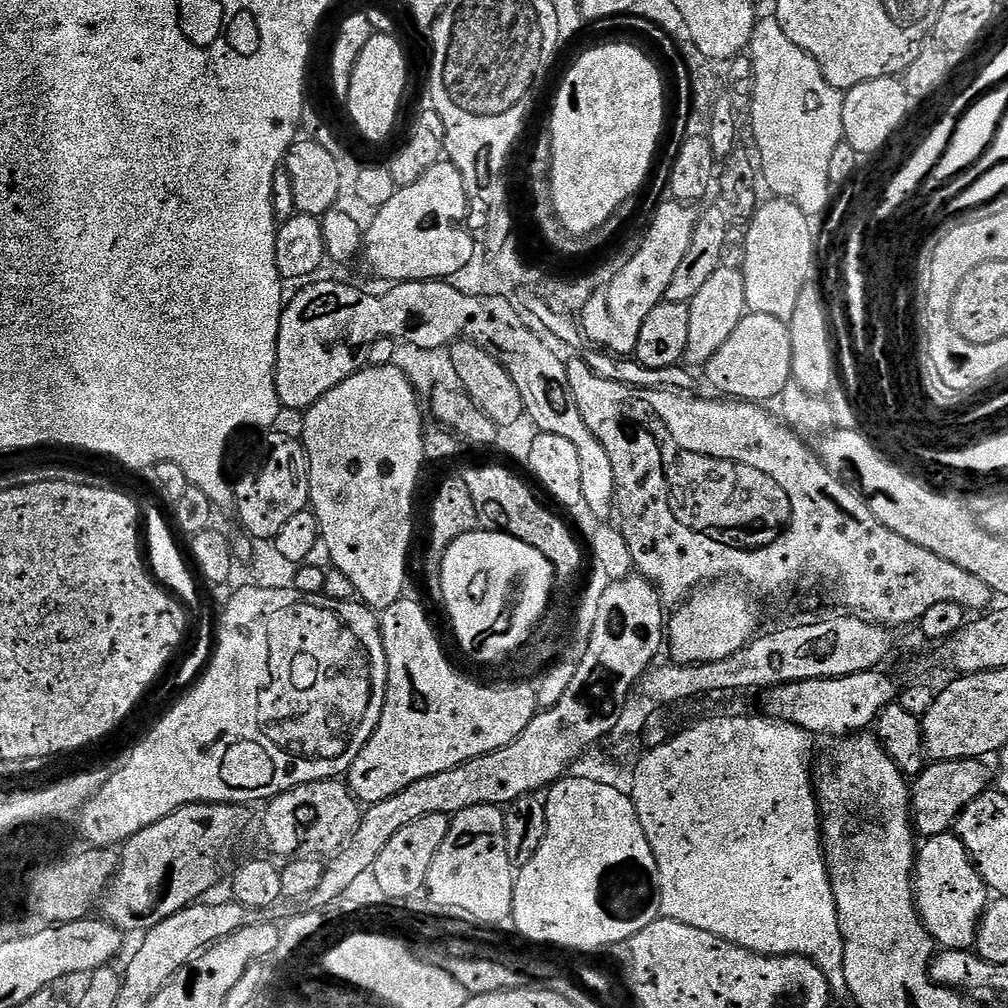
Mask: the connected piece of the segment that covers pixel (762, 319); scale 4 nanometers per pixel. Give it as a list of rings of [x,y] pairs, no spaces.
[[[748,312],[738,322],[738,327],[730,338],[718,349],[718,354],[710,358],[706,365],[708,380],[717,388],[719,395],[733,400],[745,402],[769,402],[768,400],[780,398],[784,388],[793,379],[792,377],[792,354],[791,354],[791,330],[789,325],[778,318],[770,318],[770,314],[754,314]]]

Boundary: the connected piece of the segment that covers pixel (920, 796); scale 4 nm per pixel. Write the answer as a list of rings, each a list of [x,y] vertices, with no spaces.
[[[980,758],[975,760],[937,760],[929,763],[924,771],[911,781],[910,795],[914,813],[914,828],[921,837],[937,836],[949,831],[955,825],[956,819],[962,814],[962,810],[966,806],[970,806],[970,802],[974,802],[974,798],[978,798],[982,793],[989,791],[990,772],[988,776],[988,768],[984,764],[987,763]]]

